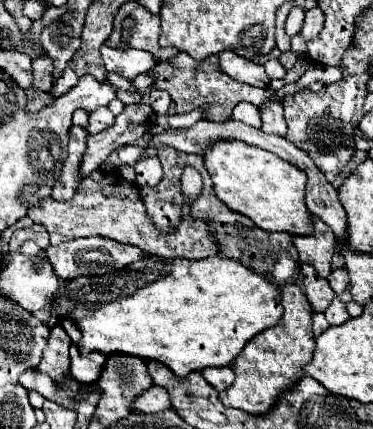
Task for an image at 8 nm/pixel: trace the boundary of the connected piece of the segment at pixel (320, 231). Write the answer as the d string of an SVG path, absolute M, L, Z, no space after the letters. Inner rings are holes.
M313 216L315 230L309 236L293 236L293 244L299 252L301 264L311 264L323 278L331 272L331 258L335 254L335 234L325 224Z

